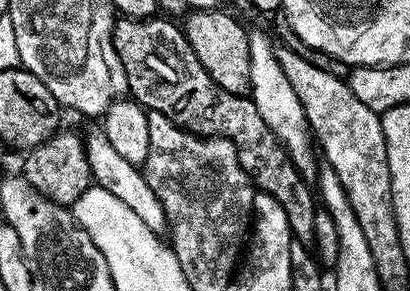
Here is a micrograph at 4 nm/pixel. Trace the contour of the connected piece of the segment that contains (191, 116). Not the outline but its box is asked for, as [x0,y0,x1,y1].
[113,18,319,245]

